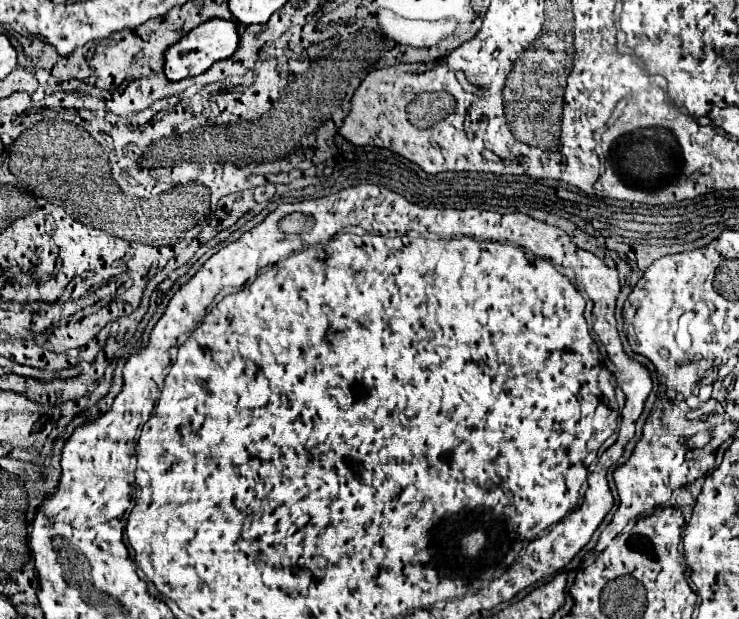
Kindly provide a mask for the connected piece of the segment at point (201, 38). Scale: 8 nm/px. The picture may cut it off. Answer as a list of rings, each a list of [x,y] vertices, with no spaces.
[[[208,20],[200,26],[196,26],[192,32],[188,32],[184,38],[180,38],[176,44],[172,44],[166,52],[164,52],[164,74],[168,80],[176,82],[188,76],[196,76],[206,72],[214,62],[230,58],[236,52],[238,46],[238,26],[236,22],[230,20]]]

